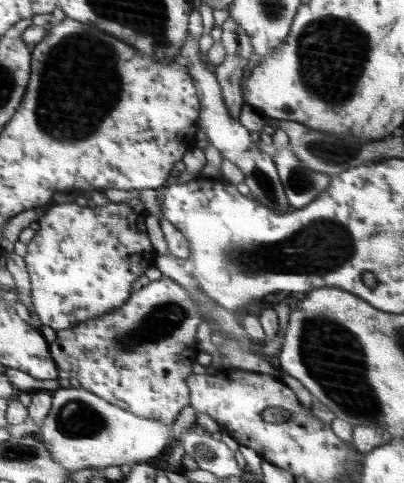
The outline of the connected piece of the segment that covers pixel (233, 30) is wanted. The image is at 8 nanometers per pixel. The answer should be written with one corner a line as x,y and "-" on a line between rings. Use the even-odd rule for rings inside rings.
230,16
222,24
220,43
224,46
226,55
224,61
213,68
213,73
221,85
228,115
238,120
242,106
245,104
240,82
242,82
243,70
249,62
252,46
247,33

